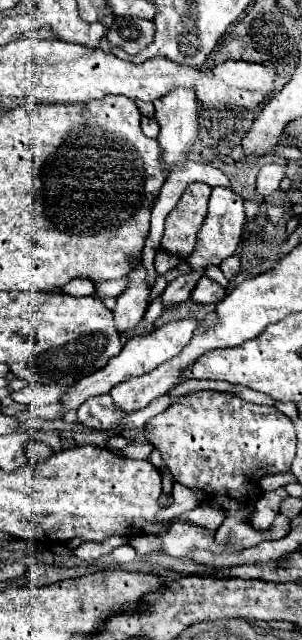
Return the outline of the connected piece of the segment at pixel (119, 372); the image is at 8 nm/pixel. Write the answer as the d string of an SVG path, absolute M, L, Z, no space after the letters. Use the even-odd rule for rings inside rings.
M187 317L187 319L179 319L179 321L171 321L171 323L165 323L161 327L155 327L153 331L145 333L145 335L137 335L133 339L129 339L123 347L123 351L115 357L109 359L107 367L79 379L73 387L69 387L69 391L61 397L61 405L63 405L63 413L71 411L71 409L79 409L81 403L85 403L89 397L93 395L103 395L103 393L109 393L115 385L119 385L121 381L127 381L129 377L139 377L143 373L149 373L153 371L155 367L159 367L159 363L165 363L169 361L171 357L175 357L177 353L181 353L181 349L189 343L189 339L193 337L193 331L197 329L197 321Z

